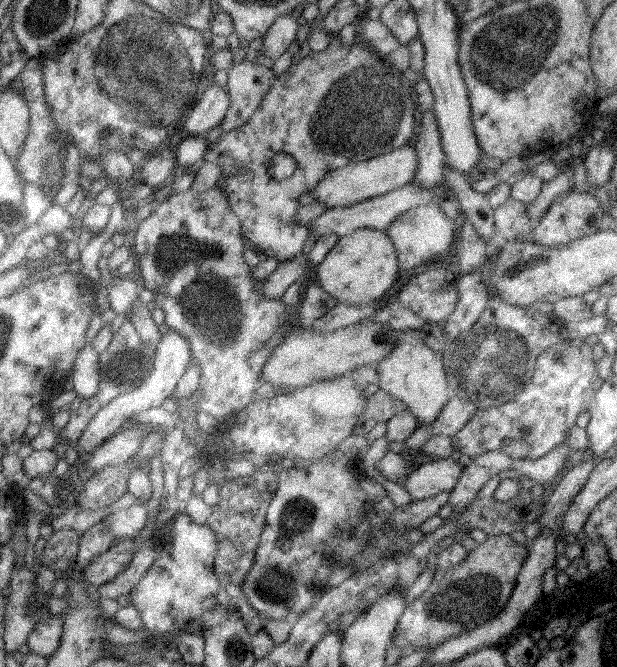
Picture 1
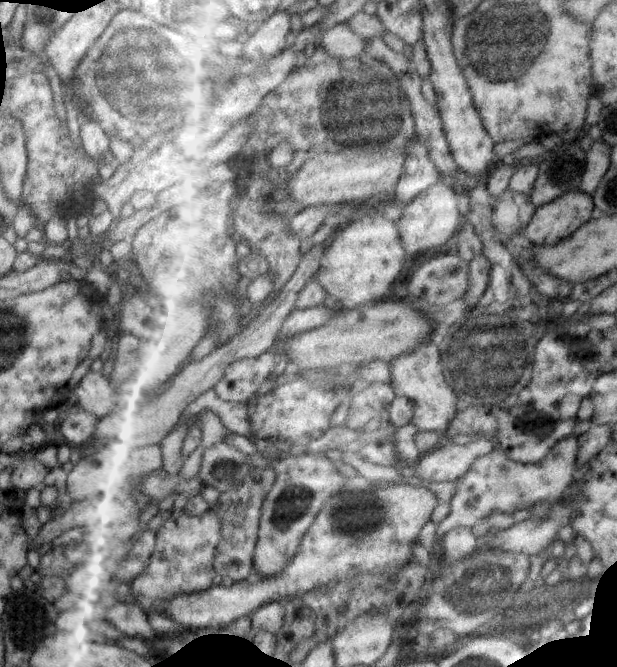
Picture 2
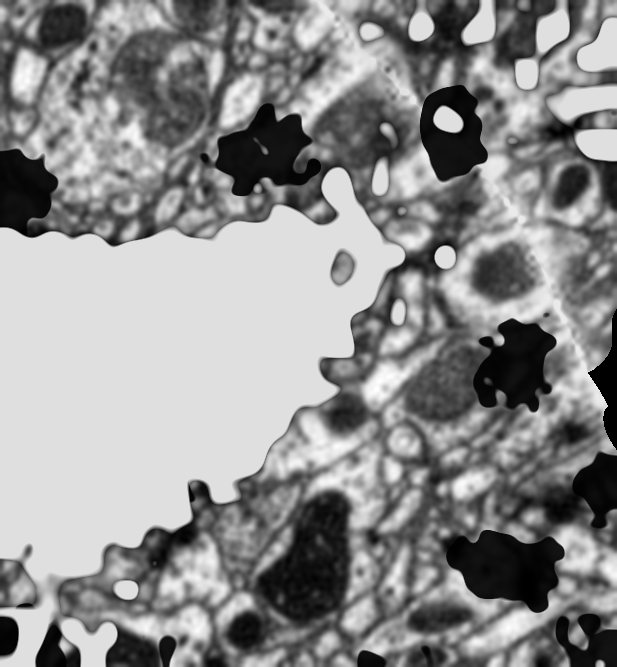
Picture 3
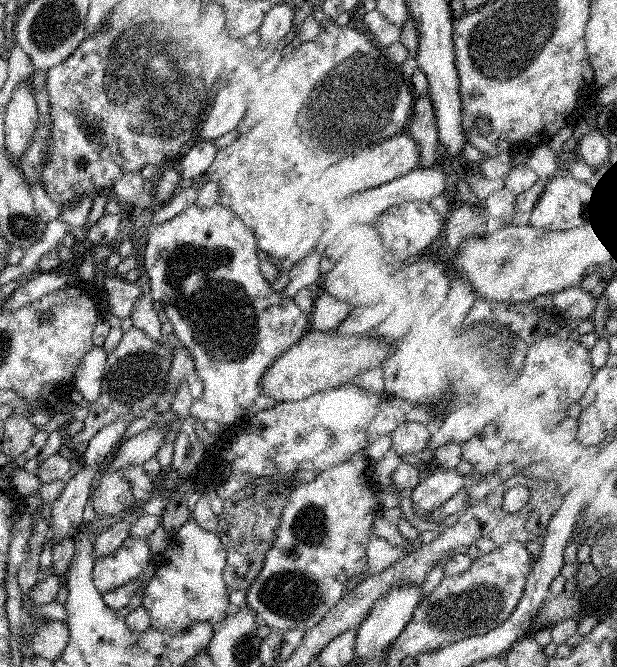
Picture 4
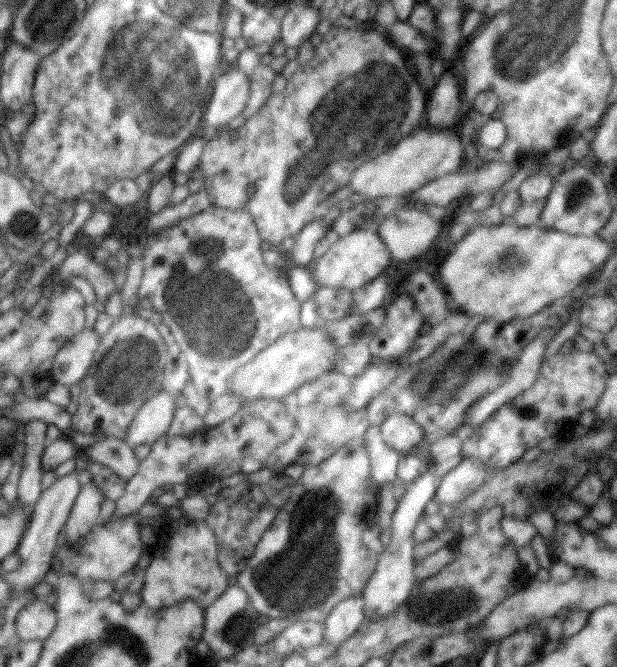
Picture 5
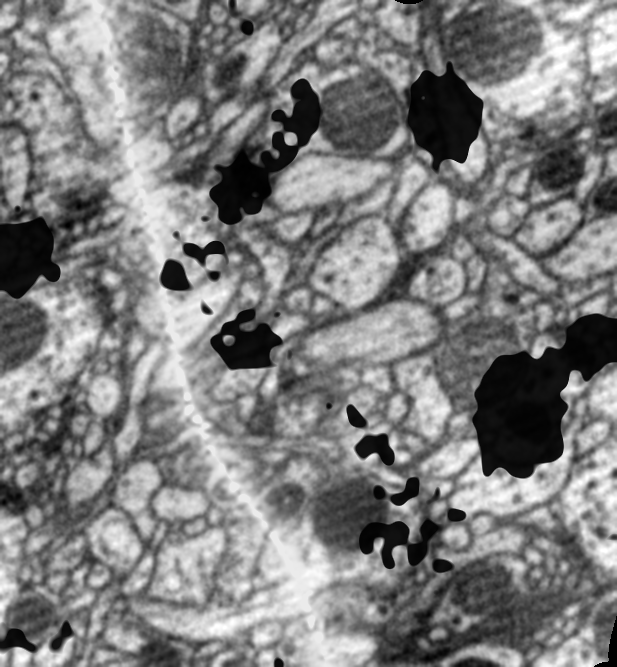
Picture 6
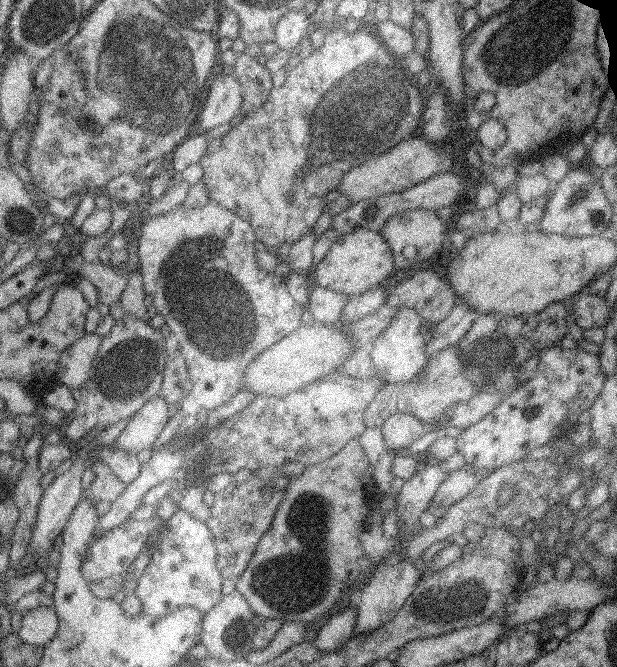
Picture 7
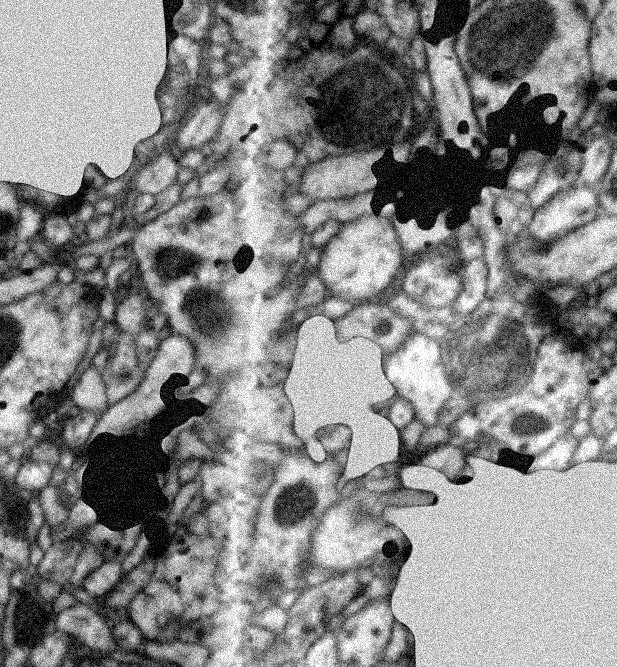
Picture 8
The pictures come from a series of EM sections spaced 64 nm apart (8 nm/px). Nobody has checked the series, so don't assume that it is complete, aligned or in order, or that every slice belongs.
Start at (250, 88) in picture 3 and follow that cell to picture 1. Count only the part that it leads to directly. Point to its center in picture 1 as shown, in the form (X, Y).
(209, 112)

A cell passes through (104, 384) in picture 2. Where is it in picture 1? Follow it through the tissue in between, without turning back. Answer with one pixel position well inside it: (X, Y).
(84, 378)

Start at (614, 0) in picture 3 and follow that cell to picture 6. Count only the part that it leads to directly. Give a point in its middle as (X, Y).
(612, 33)

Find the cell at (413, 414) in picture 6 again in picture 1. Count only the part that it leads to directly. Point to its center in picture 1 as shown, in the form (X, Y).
(413, 374)

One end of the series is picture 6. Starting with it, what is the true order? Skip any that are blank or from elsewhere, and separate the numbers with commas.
6, 2, 8, 1, 4, 7, 5, 3

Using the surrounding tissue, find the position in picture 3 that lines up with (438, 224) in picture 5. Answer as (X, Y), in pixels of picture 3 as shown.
(444, 232)

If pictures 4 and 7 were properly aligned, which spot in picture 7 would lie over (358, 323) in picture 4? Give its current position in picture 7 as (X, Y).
(349, 315)

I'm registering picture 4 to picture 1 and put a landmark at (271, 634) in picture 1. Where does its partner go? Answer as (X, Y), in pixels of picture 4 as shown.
(279, 643)

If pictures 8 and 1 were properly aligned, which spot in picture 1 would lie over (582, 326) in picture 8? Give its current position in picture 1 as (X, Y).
(581, 337)

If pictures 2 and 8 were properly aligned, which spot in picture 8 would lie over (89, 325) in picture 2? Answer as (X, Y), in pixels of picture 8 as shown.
(90, 326)

